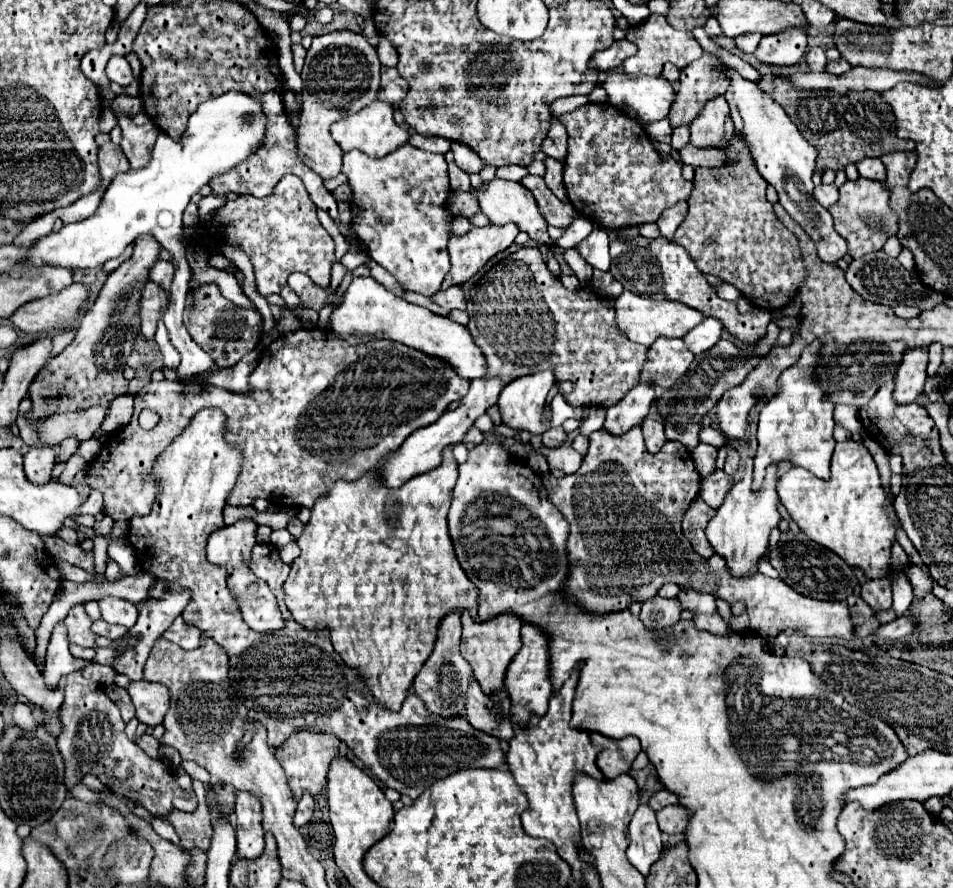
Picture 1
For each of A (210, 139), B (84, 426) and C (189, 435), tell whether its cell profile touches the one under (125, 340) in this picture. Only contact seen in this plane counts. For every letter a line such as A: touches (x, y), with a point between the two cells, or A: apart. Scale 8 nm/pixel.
A: touches (151, 236)
B: touches (76, 410)
C: apart

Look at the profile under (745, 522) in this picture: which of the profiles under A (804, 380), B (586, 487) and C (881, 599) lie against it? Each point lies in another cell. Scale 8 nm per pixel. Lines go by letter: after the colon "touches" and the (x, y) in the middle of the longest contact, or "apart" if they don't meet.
A: touches (762, 478)
B: touches (730, 568)
C: touches (777, 491)

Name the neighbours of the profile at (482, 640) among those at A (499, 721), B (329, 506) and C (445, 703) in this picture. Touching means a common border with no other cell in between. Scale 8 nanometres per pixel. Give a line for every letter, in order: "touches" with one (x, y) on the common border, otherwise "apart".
A: touches (483, 689)
B: touches (470, 611)
C: touches (460, 644)

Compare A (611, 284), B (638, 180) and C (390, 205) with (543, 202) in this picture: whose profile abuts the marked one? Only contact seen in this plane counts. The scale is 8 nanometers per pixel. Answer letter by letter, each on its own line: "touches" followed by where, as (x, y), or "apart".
A: apart
B: touches (573, 207)
C: apart

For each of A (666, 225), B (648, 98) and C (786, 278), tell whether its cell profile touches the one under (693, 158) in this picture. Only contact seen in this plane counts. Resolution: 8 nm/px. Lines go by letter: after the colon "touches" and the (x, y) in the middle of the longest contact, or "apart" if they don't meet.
A: apart
B: apart
C: touches (715, 165)

